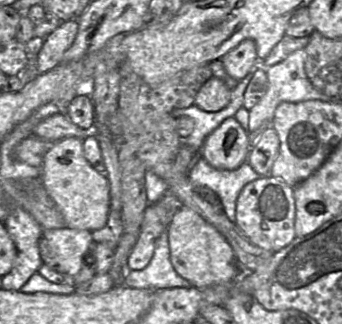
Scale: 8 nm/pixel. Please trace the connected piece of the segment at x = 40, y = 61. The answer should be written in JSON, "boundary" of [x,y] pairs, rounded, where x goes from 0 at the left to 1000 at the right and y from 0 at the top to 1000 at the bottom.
{"boundary":[[[225,59],[178,65],[170,83],[111,136],[105,204],[114,228],[178,194],[190,157],[213,136],[225,96]]]}

